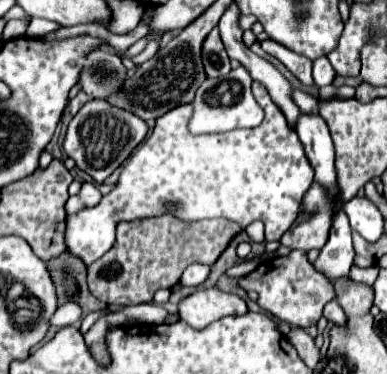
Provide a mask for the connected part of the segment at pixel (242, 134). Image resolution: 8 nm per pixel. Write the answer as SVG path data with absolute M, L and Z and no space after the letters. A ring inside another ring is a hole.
M254 81L254 83L252 83L252 93L254 93L256 101L260 103L260 107L266 109L266 111L264 111L264 121L262 121L258 127L254 127L254 129L236 129L236 131L228 131L228 133L192 135L190 129L188 129L188 121L190 121L190 117L192 117L192 105L178 105L176 109L172 109L172 111L168 111L166 115L162 115L162 117L156 121L154 131L152 131L152 133L150 133L150 135L148 135L148 137L146 137L146 139L132 151L131 155L126 160L124 169L122 169L122 173L120 173L118 183L114 185L114 189L112 189L110 193L106 193L106 195L100 199L98 205L68 215L68 233L66 233L68 249L70 249L72 253L76 253L86 265L90 265L92 261L100 259L100 257L114 245L114 239L116 239L116 225L118 225L118 223L122 223L122 221L138 221L138 219L148 219L148 217L160 217L160 215L166 215L166 213L172 213L172 215L174 215L176 219L180 219L180 221L202 221L202 219L224 217L224 219L230 219L230 221L240 223L242 227L248 227L252 221L262 221L262 223L266 225L266 241L280 239L280 237L286 233L286 229L292 227L292 223L296 221L296 217L302 213L302 199L304 199L306 191L310 189L310 185L312 185L312 181L314 181L314 169L312 169L308 157L304 155L304 147L302 147L302 143L298 141L296 131L294 131L292 127L288 127L288 121L286 121L284 113L282 113L280 107L270 99L266 87L264 87L262 83L258 83L258 81ZM170 203L176 205L174 211L168 209Z

